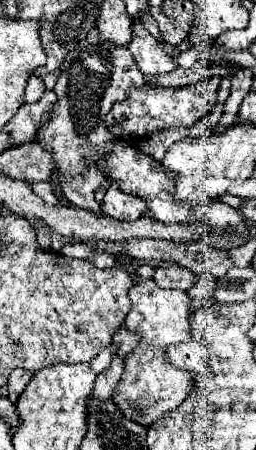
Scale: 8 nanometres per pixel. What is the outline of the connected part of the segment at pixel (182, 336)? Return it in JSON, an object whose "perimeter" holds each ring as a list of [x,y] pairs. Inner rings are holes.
{"perimeter":[[[155,281],[137,283],[129,295],[133,295],[133,307],[125,319],[125,327],[139,335],[139,343],[137,349],[125,357],[125,371],[113,393],[113,403],[127,419],[139,419],[143,427],[151,427],[157,419],[181,405],[187,393],[193,391],[193,373],[173,369],[171,365],[165,365],[163,359],[163,349],[167,345],[187,341],[189,317],[193,311],[185,291],[161,289]]]}

